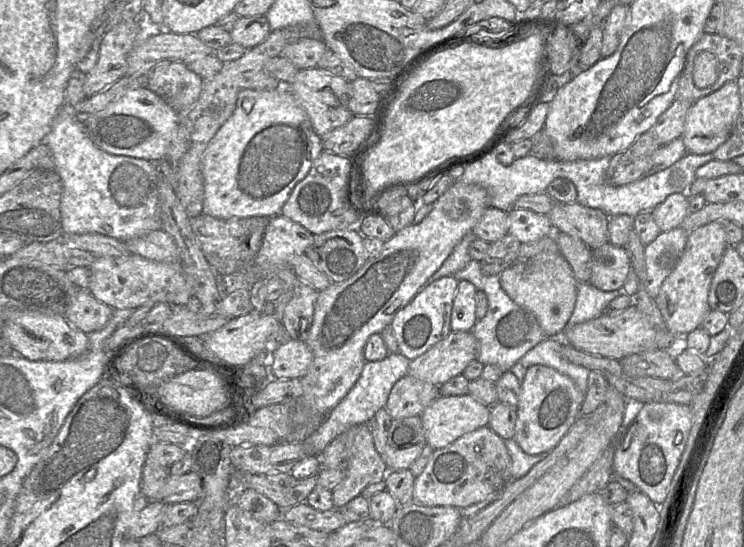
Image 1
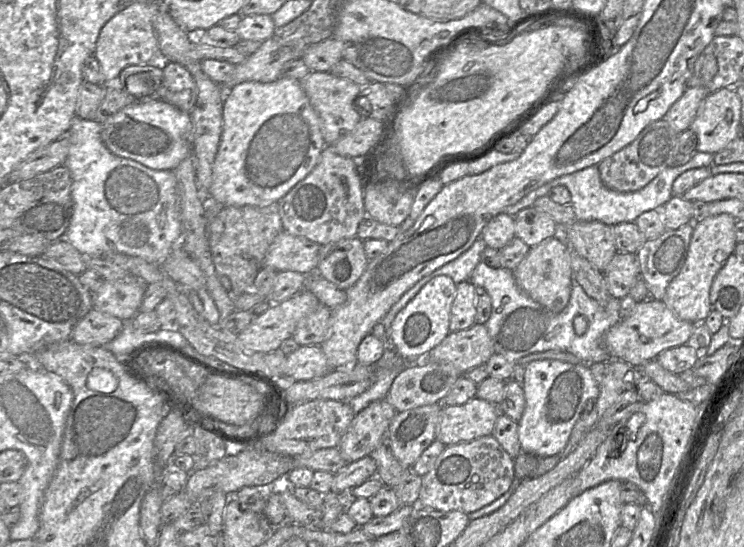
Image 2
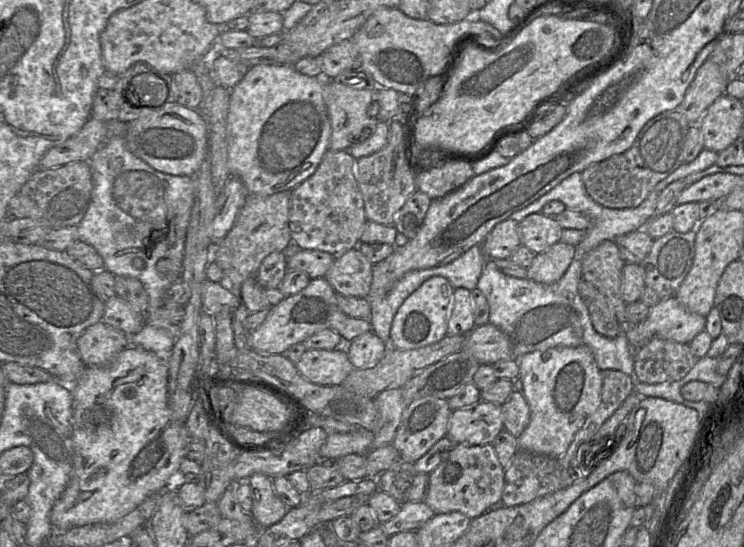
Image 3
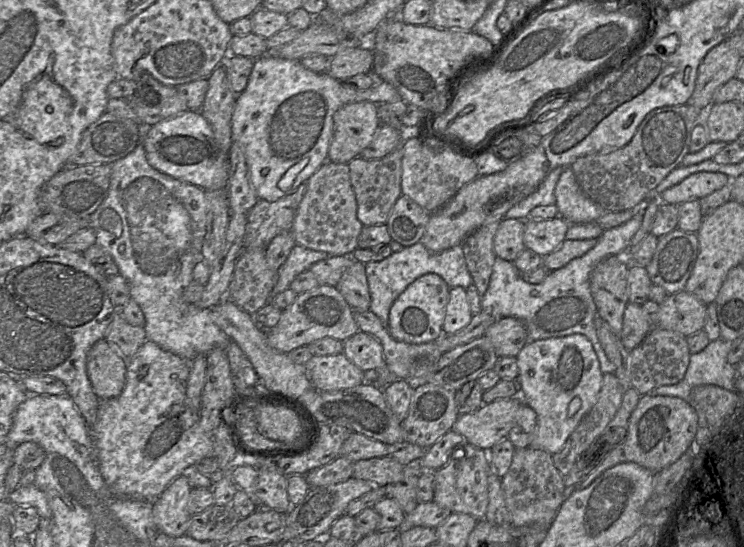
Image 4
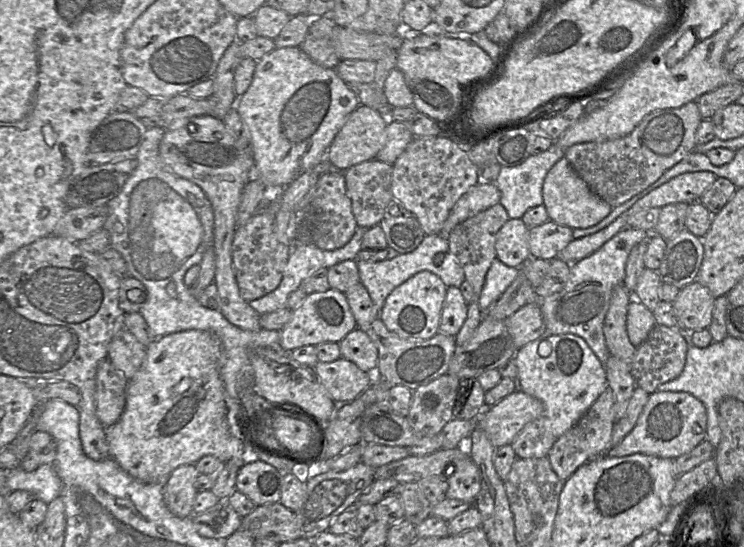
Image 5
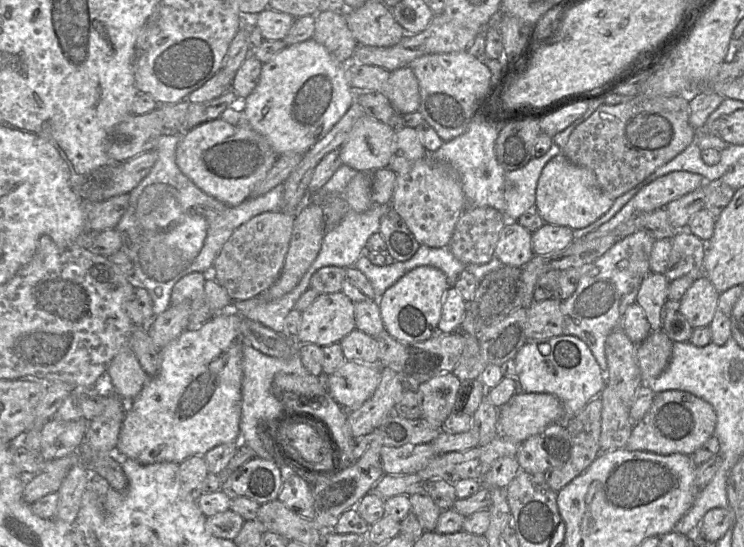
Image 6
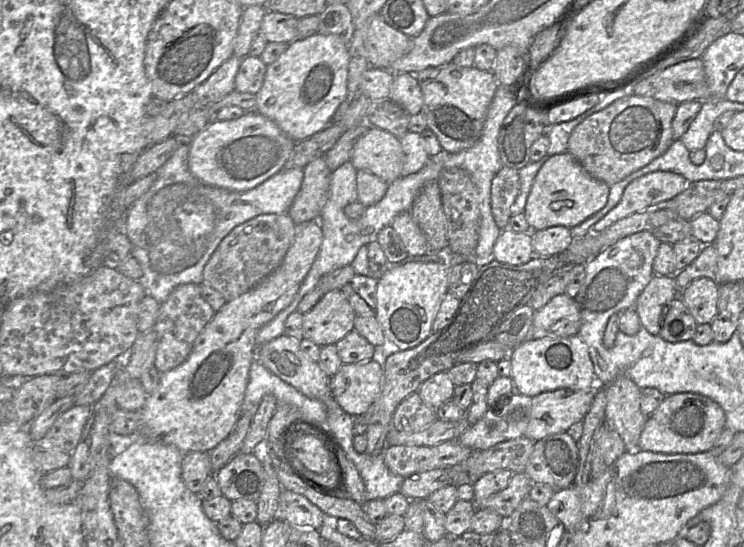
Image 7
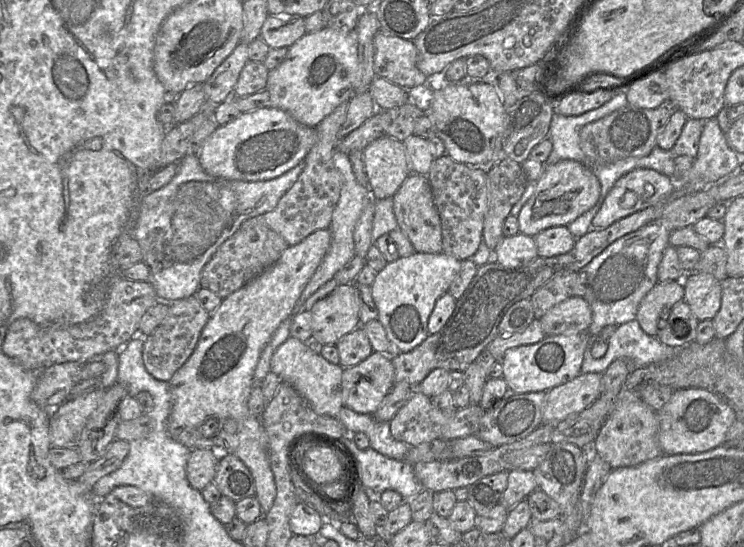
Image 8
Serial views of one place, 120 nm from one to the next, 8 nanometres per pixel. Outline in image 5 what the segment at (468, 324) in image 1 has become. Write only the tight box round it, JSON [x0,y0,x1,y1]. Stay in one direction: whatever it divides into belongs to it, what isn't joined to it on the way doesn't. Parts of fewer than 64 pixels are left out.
[439,287,468,337]

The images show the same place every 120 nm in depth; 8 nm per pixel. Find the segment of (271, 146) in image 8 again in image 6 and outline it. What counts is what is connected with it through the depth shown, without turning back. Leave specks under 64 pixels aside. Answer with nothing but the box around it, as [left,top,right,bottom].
[176,118,278,207]

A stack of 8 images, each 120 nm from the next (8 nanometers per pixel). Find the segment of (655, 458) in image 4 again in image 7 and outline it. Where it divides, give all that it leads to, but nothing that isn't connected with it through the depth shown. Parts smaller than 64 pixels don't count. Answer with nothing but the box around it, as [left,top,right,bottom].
[638,392,726,454]

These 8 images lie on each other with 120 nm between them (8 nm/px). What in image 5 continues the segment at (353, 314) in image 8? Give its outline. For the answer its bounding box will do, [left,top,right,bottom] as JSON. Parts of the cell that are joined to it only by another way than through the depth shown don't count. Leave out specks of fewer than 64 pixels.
[280,289,357,352]

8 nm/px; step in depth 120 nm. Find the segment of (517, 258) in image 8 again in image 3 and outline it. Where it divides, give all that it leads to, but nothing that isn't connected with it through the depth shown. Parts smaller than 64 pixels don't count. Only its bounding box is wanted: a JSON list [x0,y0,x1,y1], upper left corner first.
[481,218,521,259]

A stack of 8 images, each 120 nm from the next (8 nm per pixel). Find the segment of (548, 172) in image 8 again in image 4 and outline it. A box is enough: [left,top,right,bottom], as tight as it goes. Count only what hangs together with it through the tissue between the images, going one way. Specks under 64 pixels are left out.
[554,166,606,224]

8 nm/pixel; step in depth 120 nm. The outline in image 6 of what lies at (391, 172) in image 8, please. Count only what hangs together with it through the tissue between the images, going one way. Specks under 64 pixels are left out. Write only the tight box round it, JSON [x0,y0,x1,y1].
[339,114,394,172]

